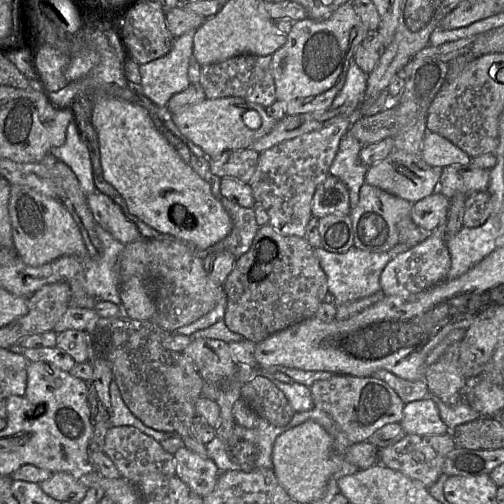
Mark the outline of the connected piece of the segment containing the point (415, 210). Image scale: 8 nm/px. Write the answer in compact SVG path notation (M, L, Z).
M441 192L424 197L413 203L411 219L420 228L428 231L445 224L450 207L450 199Z

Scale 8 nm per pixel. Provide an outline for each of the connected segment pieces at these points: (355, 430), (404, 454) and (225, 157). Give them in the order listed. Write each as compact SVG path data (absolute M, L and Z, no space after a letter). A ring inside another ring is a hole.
M335 375L311 387L315 406L324 410L352 443L368 441L381 427L401 422L405 403L385 381L374 377Z
M451 432L437 435L406 434L394 445L379 450L379 463L399 471L413 480L418 480L429 488L443 474L445 458L455 447Z
M254 149L230 150L209 159L209 168L212 174L220 178L235 178L248 183L256 170L258 159L259 153Z

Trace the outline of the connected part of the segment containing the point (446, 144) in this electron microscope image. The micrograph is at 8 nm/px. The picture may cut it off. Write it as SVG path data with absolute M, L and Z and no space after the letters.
M428 130L422 139L420 155L427 164L440 168L454 164L467 164L472 159L445 137Z

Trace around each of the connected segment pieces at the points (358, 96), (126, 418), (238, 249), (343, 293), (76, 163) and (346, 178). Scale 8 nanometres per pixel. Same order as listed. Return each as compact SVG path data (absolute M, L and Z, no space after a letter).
M350 60L346 80L340 93L332 103L332 109L337 107L360 107L365 101L368 74L366 74L355 63Z
M112 380L110 384L110 398L112 407L112 427L134 426L146 435L153 437L159 443L166 439L169 435L177 435L152 429L139 420L124 403L118 385L114 380Z
M224 196L219 201L232 220L232 230L222 241L205 250L190 246L190 250L202 260L208 254L216 252L231 252L236 260L249 250L260 227L253 208L240 206Z
M396 245L388 251L371 252L356 247L346 252L335 253L322 247L315 248L320 265L327 276L328 293L333 297L333 304L337 307L367 297L381 291L380 276L388 262L398 253L405 252L412 247Z
M77 119L67 127L65 143L52 148L50 153L66 163L75 173L85 195L98 191L93 180L90 151L91 146L82 139L77 127Z
M348 131L342 138L337 154L330 166L329 174L341 179L349 190L352 209L358 202L359 190L365 184L365 176L369 166L360 160L363 147Z

